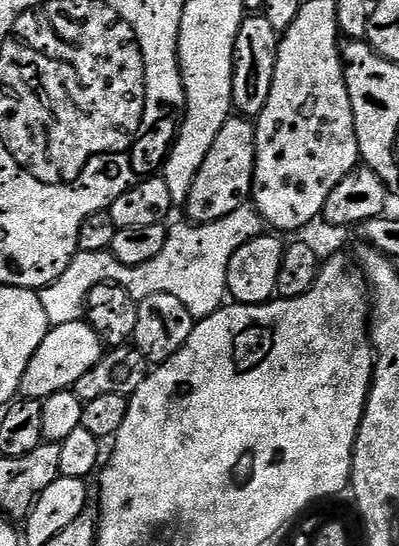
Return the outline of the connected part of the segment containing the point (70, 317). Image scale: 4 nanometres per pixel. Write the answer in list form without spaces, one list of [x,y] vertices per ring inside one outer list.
[[[247,202],[216,222],[173,224],[169,225],[164,250],[160,250],[152,262],[144,262],[144,266],[124,266],[124,262],[117,260],[109,250],[79,252],[74,256],[68,270],[64,270],[56,282],[38,292],[51,325],[83,319],[90,292],[101,284],[116,284],[136,301],[152,294],[172,294],[172,298],[180,298],[180,302],[188,306],[195,318],[211,316],[217,308],[223,307],[228,300],[228,262],[232,262],[232,254],[236,254],[244,242],[263,235],[261,213],[253,203]]]

